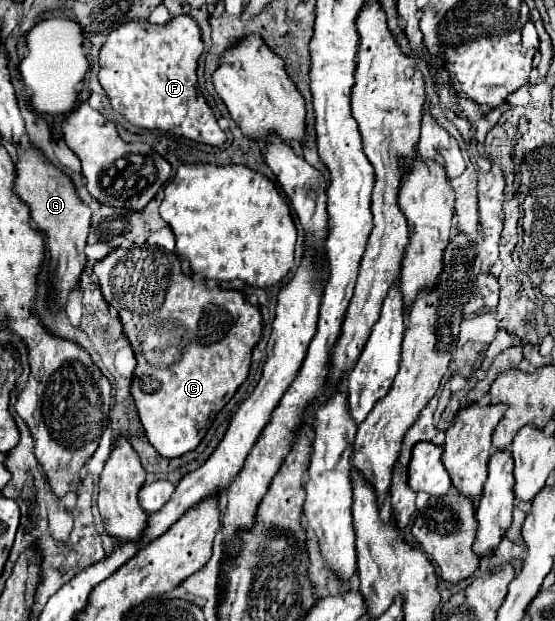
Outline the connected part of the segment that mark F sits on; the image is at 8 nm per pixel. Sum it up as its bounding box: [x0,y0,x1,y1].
[98,16,226,146]

